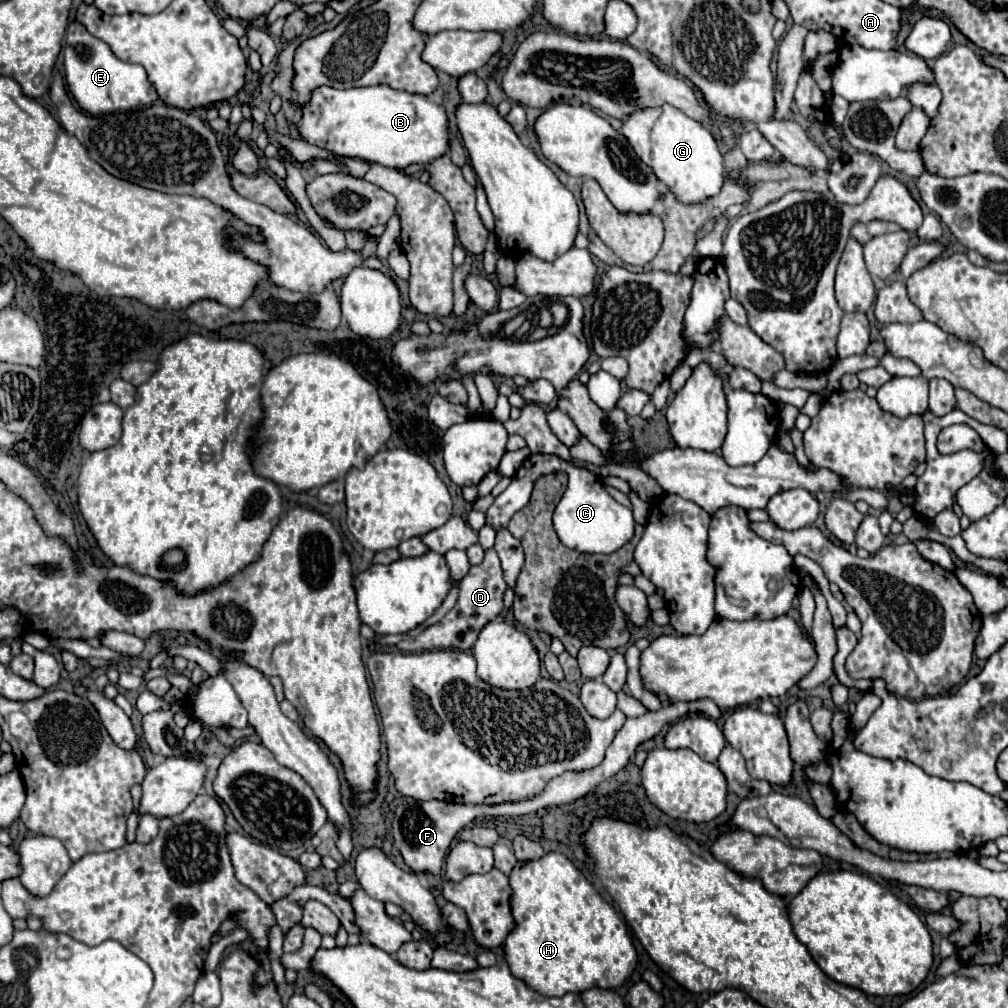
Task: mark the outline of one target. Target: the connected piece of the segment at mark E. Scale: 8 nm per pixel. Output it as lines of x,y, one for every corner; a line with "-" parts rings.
72,22
68,26
64,70
70,94
74,96
78,106
92,116
132,111
142,106
150,106
158,100
154,86
146,78
146,70
140,64
130,64
116,58
110,46
100,38
92,36
80,22

